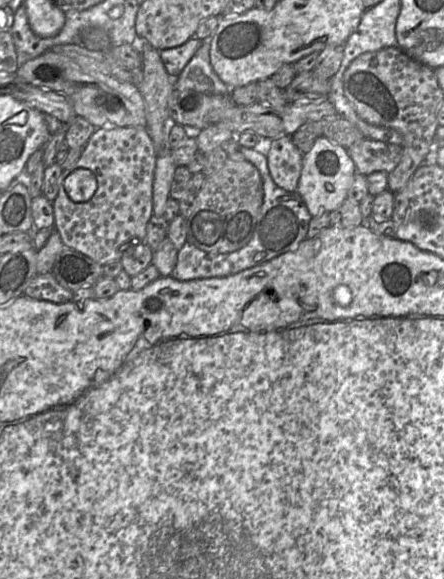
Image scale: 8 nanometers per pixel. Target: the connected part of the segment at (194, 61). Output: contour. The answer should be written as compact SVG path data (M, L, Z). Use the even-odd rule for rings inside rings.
M210 37L202 40L201 46L176 77L175 89L205 94L231 93L231 88L218 77L210 63Z

